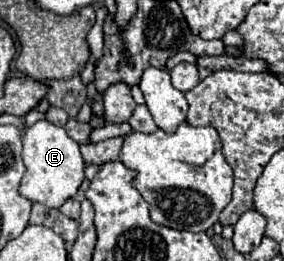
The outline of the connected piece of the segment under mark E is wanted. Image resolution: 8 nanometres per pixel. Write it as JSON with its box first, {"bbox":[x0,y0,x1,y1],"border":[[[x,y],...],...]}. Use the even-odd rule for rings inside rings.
{"bbox":[19,120,85,208],"border":[[[47,120],[35,122],[23,134],[23,162],[25,162],[25,176],[19,186],[19,194],[31,202],[45,204],[49,208],[61,208],[65,200],[73,198],[85,180],[85,162],[79,152],[79,144],[71,140],[61,126],[53,126]]]}

